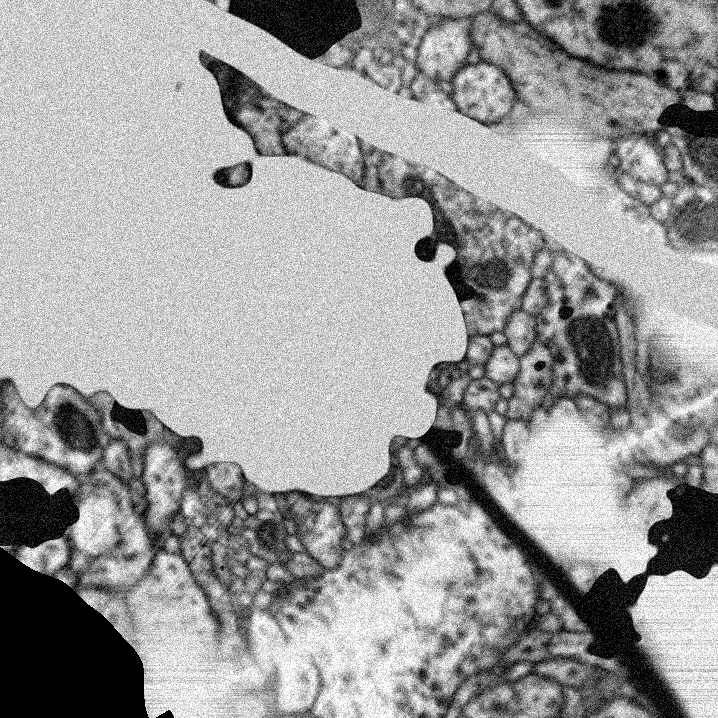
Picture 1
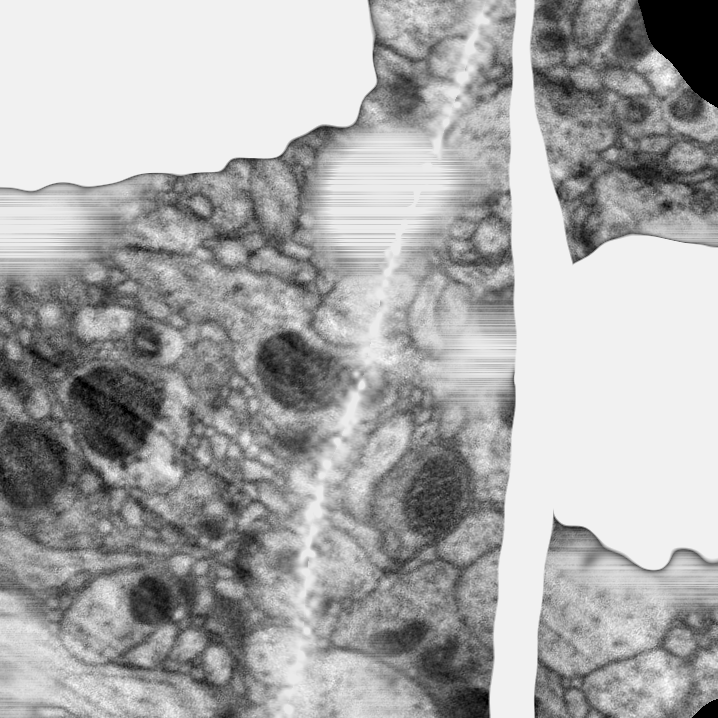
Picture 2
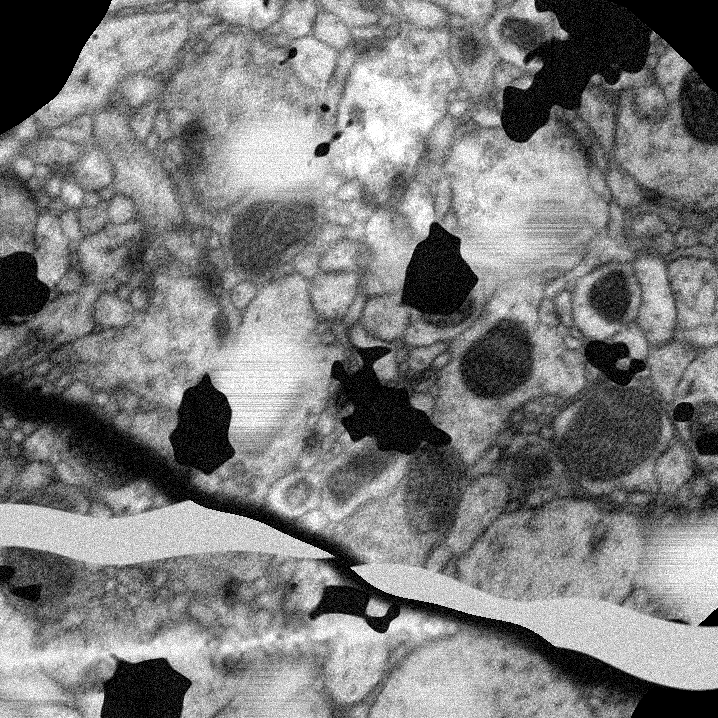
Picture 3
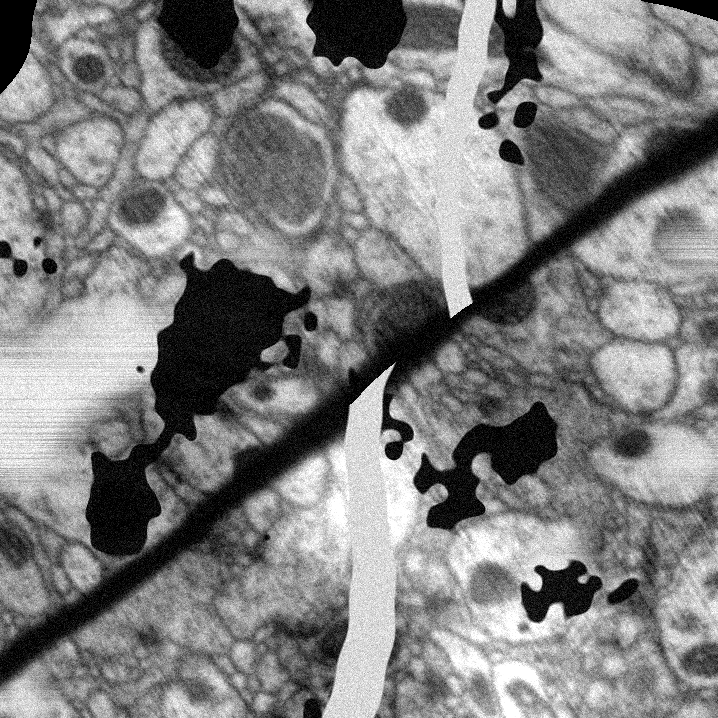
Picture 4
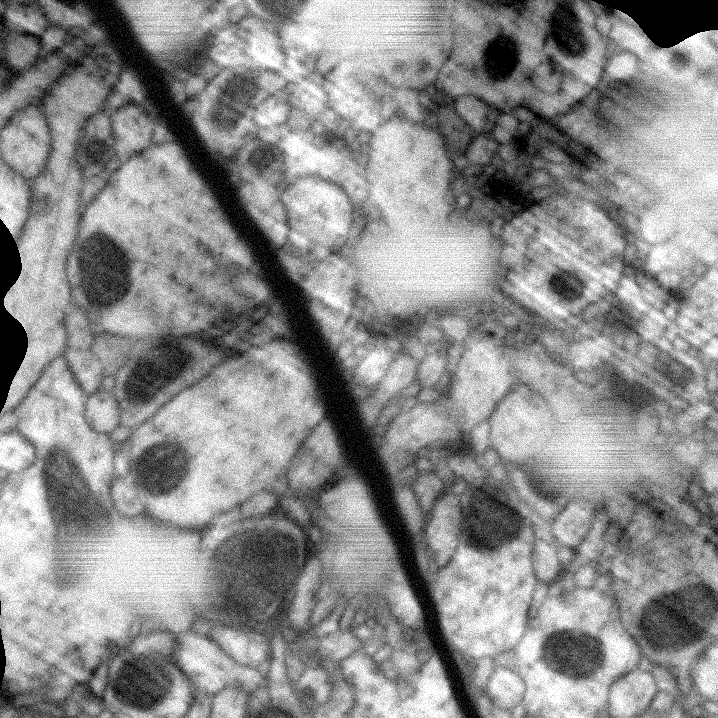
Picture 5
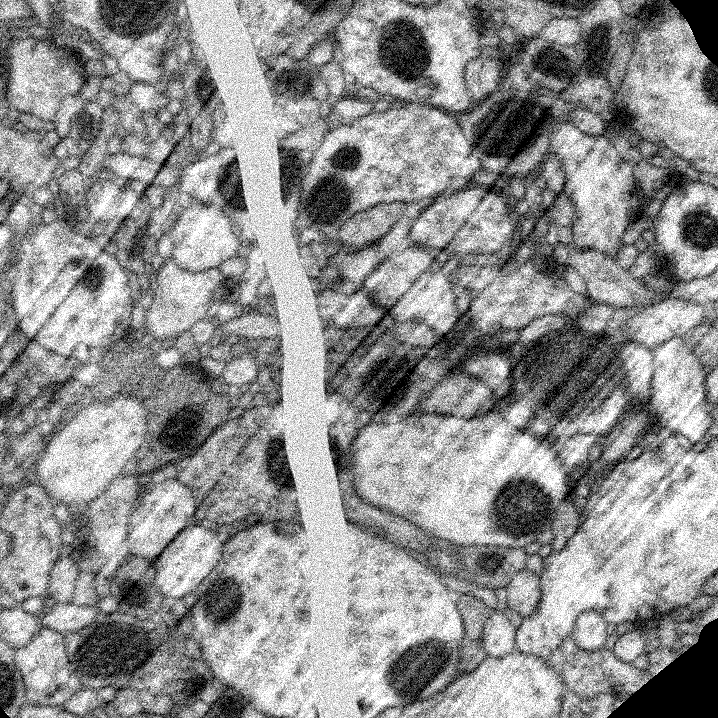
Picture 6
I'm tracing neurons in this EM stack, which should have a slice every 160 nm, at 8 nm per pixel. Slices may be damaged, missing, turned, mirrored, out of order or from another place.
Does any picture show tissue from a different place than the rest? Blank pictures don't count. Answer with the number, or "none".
1

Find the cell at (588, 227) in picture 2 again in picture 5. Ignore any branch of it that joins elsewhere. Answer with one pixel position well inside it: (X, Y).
(399, 712)

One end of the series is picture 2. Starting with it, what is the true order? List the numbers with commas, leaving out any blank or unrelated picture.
2, 3, 4, 5, 6

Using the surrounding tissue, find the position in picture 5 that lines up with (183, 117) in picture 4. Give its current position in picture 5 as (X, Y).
(218, 673)

